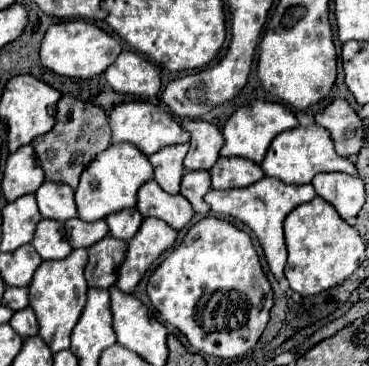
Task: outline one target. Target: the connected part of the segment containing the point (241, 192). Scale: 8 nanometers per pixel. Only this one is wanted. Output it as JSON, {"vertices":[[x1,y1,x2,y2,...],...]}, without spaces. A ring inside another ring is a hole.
{"vertices":[[263,178,247,188,235,188,235,190,211,190,205,196,205,202,211,206,211,210,215,214,223,214,223,216,233,216,237,220,241,220,243,224,247,224,255,236,259,238,263,252,267,256,267,264,273,272,273,276,277,280,283,278,283,268,287,264,287,246,283,240,283,220,285,216,297,208,299,204,305,204,309,200,315,198,315,190,311,184,303,184,303,186,295,186,295,184,285,184,277,178]]}

